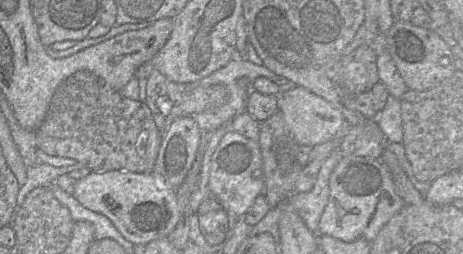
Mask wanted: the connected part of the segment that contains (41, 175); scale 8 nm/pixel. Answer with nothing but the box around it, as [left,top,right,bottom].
[17,162,84,207]

